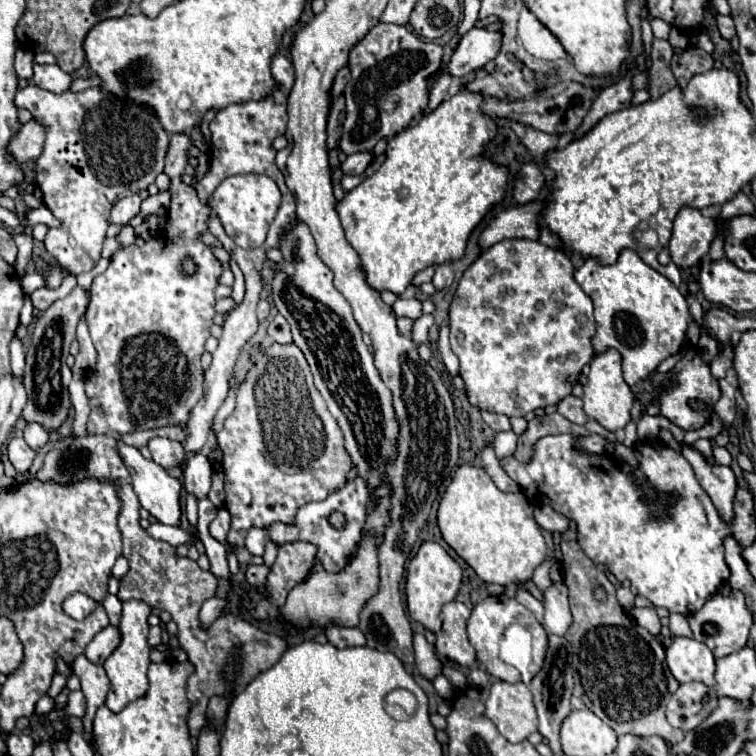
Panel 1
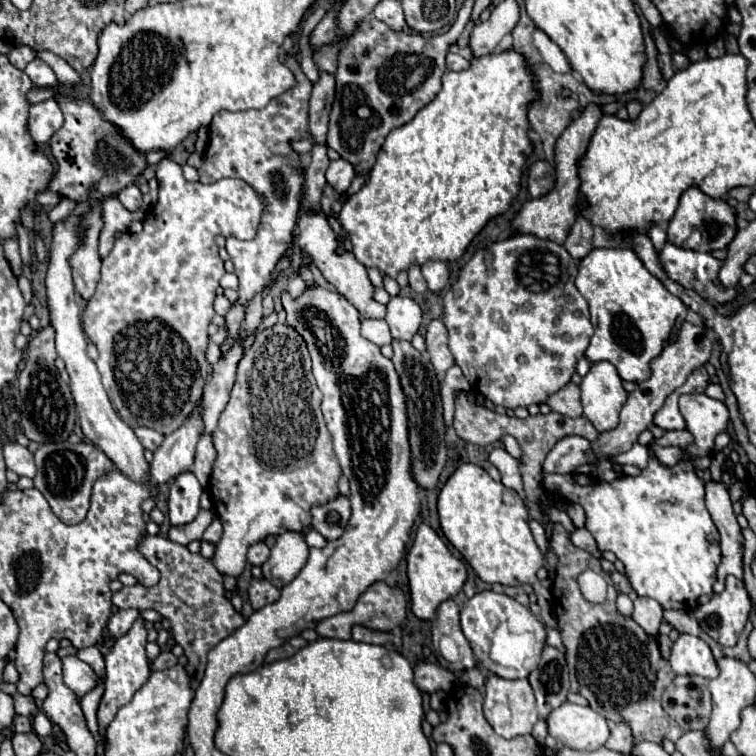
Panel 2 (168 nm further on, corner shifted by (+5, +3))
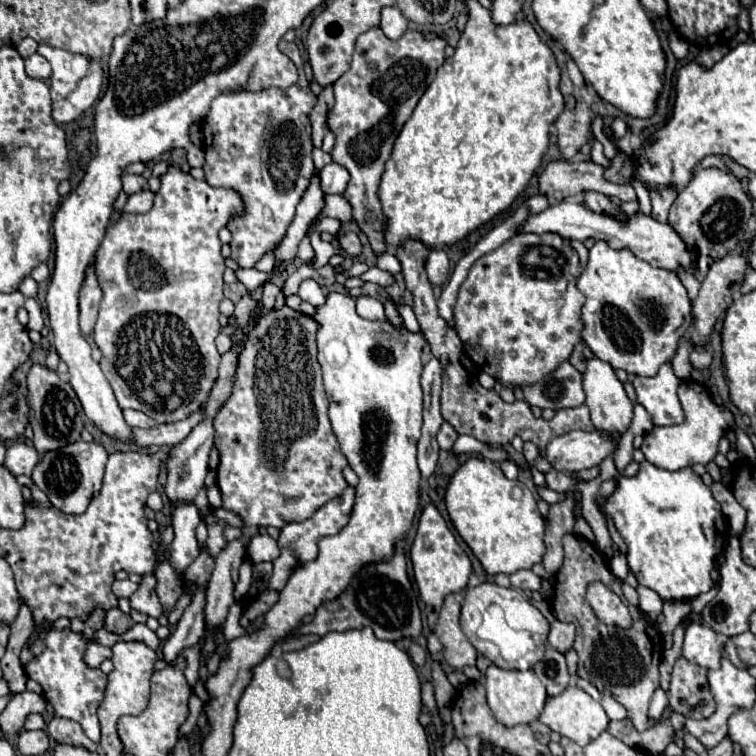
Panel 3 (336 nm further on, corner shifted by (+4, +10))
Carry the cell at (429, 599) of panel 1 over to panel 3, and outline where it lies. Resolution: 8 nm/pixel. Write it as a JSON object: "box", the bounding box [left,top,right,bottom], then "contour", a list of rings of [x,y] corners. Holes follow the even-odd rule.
{"box":[411,504,471,612],"contour":[[[429,504],[417,526],[417,536],[415,542],[411,546],[411,562],[413,562],[413,572],[415,572],[415,582],[419,586],[419,596],[423,600],[423,604],[433,606],[433,610],[437,612],[443,604],[443,598],[451,592],[461,592],[467,586],[469,574],[471,574],[471,562],[469,556],[465,554],[465,550],[457,544],[455,536],[451,534],[451,530],[447,528],[443,516],[437,512],[437,508],[433,504]]]}

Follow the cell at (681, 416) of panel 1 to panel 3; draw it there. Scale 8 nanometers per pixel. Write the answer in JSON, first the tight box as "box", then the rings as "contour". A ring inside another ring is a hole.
{"box":[633,362,683,426],"contour":[[[665,362],[651,378],[635,376],[633,386],[637,402],[651,414],[655,426],[671,426],[683,422],[683,408],[677,398],[677,388],[683,380],[675,376],[671,362]]]}

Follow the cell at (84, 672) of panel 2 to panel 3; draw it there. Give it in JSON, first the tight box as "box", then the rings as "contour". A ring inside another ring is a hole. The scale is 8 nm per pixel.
{"box":[83,642,111,668],"contour":[[[89,642],[87,650],[85,650],[85,654],[83,654],[83,660],[85,660],[85,664],[87,664],[89,668],[99,668],[99,664],[101,664],[107,656],[111,656],[111,648],[105,648],[105,646],[97,644],[97,642]]]}

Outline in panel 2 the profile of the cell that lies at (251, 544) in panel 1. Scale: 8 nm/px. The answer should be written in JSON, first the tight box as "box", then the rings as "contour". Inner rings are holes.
{"box":[248,543,270,567],"contour":[[[254,543],[250,549],[248,549],[248,563],[250,565],[258,565],[262,567],[266,563],[266,559],[270,557],[270,549],[266,547],[266,543]]]}

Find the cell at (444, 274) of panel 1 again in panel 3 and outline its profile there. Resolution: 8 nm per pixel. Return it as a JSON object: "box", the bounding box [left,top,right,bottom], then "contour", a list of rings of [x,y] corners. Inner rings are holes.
{"box":[427,250,449,286],"contour":[[[431,250],[427,258],[427,276],[433,286],[443,286],[449,278],[449,258],[443,250]]]}

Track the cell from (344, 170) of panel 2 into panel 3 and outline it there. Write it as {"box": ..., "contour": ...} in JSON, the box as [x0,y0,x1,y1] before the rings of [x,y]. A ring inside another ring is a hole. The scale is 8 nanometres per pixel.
{"box":[321,162,349,194],"contour":[[[331,162],[321,170],[321,190],[325,194],[343,194],[349,182],[349,172],[345,166]]]}

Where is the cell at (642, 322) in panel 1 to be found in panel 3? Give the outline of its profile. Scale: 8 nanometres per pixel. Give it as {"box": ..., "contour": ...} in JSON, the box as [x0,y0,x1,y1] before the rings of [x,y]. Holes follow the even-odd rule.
{"box":[577,242,691,376],"contour":[[[595,242],[577,288],[585,294],[583,340],[591,352],[627,374],[655,376],[659,366],[669,362],[691,320],[691,302],[675,272],[653,268],[631,250],[613,250]]]}

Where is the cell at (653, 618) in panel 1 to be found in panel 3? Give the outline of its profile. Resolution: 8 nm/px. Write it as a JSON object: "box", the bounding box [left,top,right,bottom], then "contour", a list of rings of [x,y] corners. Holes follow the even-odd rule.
{"box":[637,586,663,622],"contour":[[[637,586],[637,594],[639,594],[639,610],[641,610],[641,614],[647,620],[655,622],[657,616],[661,614],[661,610],[663,610],[663,600],[659,598],[657,592],[653,592],[651,588],[645,588],[645,586]]]}

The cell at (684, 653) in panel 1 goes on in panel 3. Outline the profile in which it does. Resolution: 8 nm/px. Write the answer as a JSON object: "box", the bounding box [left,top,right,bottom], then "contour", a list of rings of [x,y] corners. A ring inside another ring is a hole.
{"box":[683,624,721,668],"contour":[[[689,624],[685,630],[683,658],[703,668],[719,668],[721,642],[717,634],[703,624]]]}

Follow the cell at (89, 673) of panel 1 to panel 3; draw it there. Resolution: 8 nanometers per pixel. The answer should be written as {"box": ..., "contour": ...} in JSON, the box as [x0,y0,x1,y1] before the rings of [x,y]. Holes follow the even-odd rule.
{"box":[93,628,119,646],"contour":[[[105,628],[97,630],[97,632],[95,632],[95,638],[93,638],[93,642],[97,642],[97,644],[103,644],[103,646],[113,646],[117,640],[119,640],[119,636],[117,636],[117,634],[111,634],[111,632],[107,632]]]}

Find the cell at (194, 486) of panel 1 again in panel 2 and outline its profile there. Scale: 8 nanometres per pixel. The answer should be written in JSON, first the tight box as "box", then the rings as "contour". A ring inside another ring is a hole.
{"box":[168,471,202,525],"contour":[[[186,471],[174,479],[170,485],[170,497],[168,497],[168,517],[170,525],[186,525],[196,519],[200,511],[200,495],[202,487],[194,473]]]}

